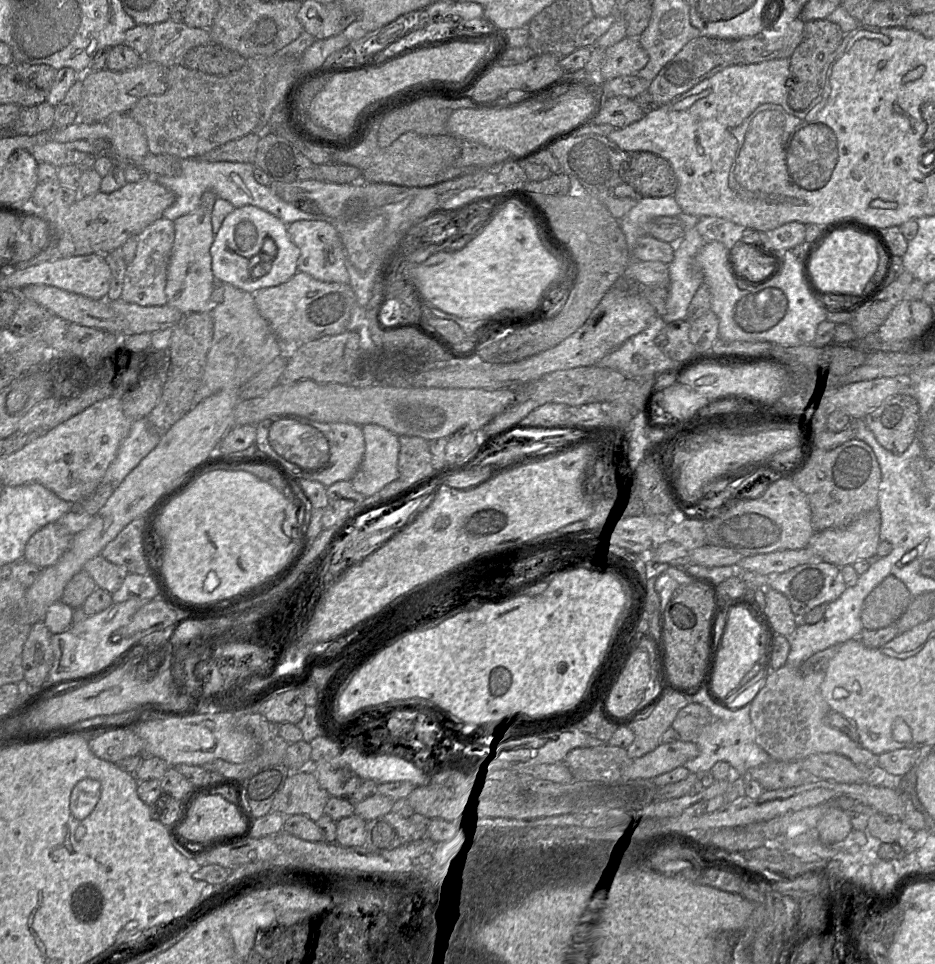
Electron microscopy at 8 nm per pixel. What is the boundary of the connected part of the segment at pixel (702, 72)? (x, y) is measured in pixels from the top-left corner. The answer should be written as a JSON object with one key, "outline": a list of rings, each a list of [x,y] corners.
{"outline":[[[799,18],[787,27],[780,25],[772,33],[768,33],[765,27],[755,36],[742,39],[720,39],[708,36],[694,38],[659,71],[650,82],[648,91],[659,105],[663,105],[728,66],[789,58],[802,41],[804,24],[805,22]]]}

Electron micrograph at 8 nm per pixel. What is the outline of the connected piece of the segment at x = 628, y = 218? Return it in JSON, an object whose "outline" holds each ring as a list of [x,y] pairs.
{"outline":[[[674,195],[642,197],[640,201],[619,220],[627,247],[632,251],[639,237],[645,235],[646,223],[660,216],[677,217],[682,213]]]}

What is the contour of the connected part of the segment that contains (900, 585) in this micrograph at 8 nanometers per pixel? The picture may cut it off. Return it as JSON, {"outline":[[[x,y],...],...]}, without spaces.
{"outline":[[[892,575],[887,576],[866,598],[861,610],[865,630],[878,630],[895,625],[913,597],[905,584]]]}

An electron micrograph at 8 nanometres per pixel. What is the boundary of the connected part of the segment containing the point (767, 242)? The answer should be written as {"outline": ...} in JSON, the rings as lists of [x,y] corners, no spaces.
{"outline":[[[789,222],[773,230],[757,231],[760,236],[760,246],[774,250],[792,250],[798,244],[805,242],[805,225],[800,222]]]}

